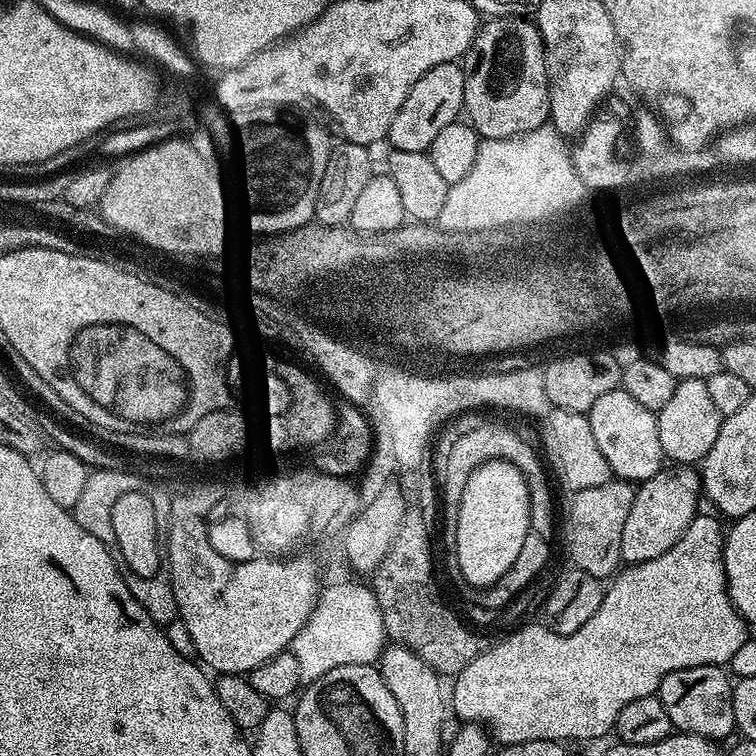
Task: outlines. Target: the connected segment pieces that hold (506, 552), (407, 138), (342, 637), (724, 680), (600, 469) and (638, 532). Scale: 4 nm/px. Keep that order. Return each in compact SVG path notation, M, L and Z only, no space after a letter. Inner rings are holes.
M494 460L491 464L484 464L483 467L476 469L474 474L468 479L466 490L462 494L462 502L458 510L458 534L454 541L454 547L456 547L456 564L460 567L460 572L464 575L465 582L473 584L473 589L476 590L489 588L494 582L498 582L498 578L502 578L502 574L506 574L506 570L510 570L510 566L514 566L514 558L518 558L518 550L522 550L522 542L526 542L526 538L533 524L532 507L530 506L530 498L528 497L528 484L524 480L524 475L514 465L507 464L505 460Z
M459 63L434 66L406 94L406 102L402 102L402 110L394 114L394 122L390 122L390 130L386 137L395 150L414 150L428 152L434 138L438 138L445 126L457 123L464 112L464 69Z
M367 583L332 584L323 589L306 626L292 639L290 651L298 658L298 667L302 669L302 681L311 682L322 678L330 670L347 664L376 664L386 647L386 633L382 622L382 610L378 598Z
M707 664L666 674L660 683L658 695L662 706L666 706L666 714L670 714L670 722L676 732L724 742L731 732L737 731L732 687L733 681L721 665Z
M552 408L539 426L541 426L540 440L544 443L543 455L546 457L547 467L554 476L556 471L561 486L568 488L569 493L590 490L590 486L606 486L606 482L614 479L610 462L602 458L602 450L598 450L598 442L594 442L594 430L590 430L590 422L585 413Z
M691 467L663 468L643 481L636 488L634 506L630 506L626 527L622 529L621 561L631 566L650 562L650 558L658 558L658 554L666 554L666 550L670 550L670 546L674 546L674 542L688 532L690 522L697 519L696 503L699 500L702 500L702 476Z

